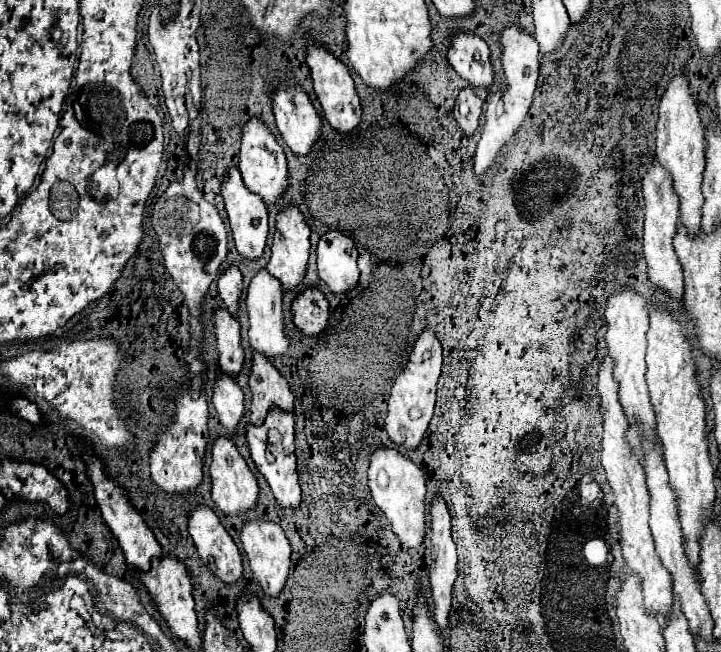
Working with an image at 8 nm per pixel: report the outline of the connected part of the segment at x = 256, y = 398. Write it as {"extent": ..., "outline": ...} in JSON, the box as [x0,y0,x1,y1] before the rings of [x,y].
{"extent":[250,352,294,426],"outline":[[[254,352],[252,358],[250,392],[252,392],[250,422],[256,426],[266,418],[272,404],[284,408],[286,412],[290,412],[294,406],[294,394],[290,392],[288,386],[284,386],[284,376],[278,370],[274,370],[268,358],[262,356],[260,352]]]}

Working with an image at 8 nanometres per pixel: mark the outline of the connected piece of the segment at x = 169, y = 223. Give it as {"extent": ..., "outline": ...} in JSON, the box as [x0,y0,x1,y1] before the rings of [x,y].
{"extent":[152,159,226,298],"outline":[[[190,159],[180,184],[172,184],[154,204],[152,228],[158,234],[166,270],[172,274],[174,284],[198,284],[198,298],[202,298],[226,258],[226,228],[218,210],[204,202],[196,188],[196,174],[196,161]]]}

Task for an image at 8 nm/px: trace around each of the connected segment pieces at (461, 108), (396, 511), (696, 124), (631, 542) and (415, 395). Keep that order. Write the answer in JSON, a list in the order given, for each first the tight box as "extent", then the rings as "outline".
[{"extent":[454,86,482,136],"outline":[[[468,86],[466,90],[462,90],[456,98],[456,106],[454,106],[454,118],[458,120],[460,128],[464,130],[466,136],[472,136],[474,130],[478,128],[478,118],[482,112],[482,100],[480,96]]]},{"extent":[368,446,426,548],"outline":[[[396,446],[394,448],[378,448],[374,450],[368,466],[368,486],[372,500],[376,506],[388,516],[392,530],[398,534],[402,546],[418,548],[424,540],[424,496],[426,484],[422,470]]]},{"extent":[656,70,704,234],"outline":[[[686,70],[672,78],[668,88],[664,90],[658,106],[658,124],[656,124],[656,152],[660,164],[672,174],[674,190],[680,196],[680,220],[690,230],[690,234],[698,234],[700,230],[700,208],[704,204],[702,196],[702,172],[704,172],[704,128],[700,122],[700,114],[696,102],[690,94]]]},{"extent":[598,354,672,620],"outline":[[[610,354],[604,356],[600,370],[598,370],[598,396],[600,396],[600,412],[602,412],[602,426],[604,426],[604,436],[602,436],[602,466],[608,474],[608,484],[612,486],[616,494],[616,506],[620,510],[620,526],[622,526],[622,556],[626,566],[632,572],[638,572],[642,578],[642,592],[644,592],[644,604],[648,612],[654,612],[660,616],[660,620],[666,618],[666,612],[670,612],[670,602],[672,602],[672,580],[670,572],[662,566],[658,560],[654,540],[650,534],[648,526],[648,488],[646,488],[646,478],[644,470],[638,468],[638,460],[630,456],[630,444],[626,444],[626,428],[628,420],[624,414],[624,408],[618,400],[618,382],[612,376],[612,360]]]},{"extent":[386,328,442,450],"outline":[[[424,328],[412,346],[412,352],[400,376],[394,380],[390,400],[388,400],[386,430],[390,440],[402,450],[418,448],[418,444],[422,442],[428,430],[434,412],[434,402],[436,402],[436,382],[440,376],[440,368],[442,368],[442,344],[430,328]]]}]

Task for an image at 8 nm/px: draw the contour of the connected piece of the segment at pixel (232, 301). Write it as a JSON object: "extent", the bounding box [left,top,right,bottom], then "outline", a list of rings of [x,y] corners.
{"extent":[218,266,242,314],"outline":[[[228,266],[220,278],[218,278],[218,292],[220,292],[220,298],[224,300],[226,308],[236,314],[238,310],[238,298],[242,294],[242,274],[238,270],[238,266]]]}

